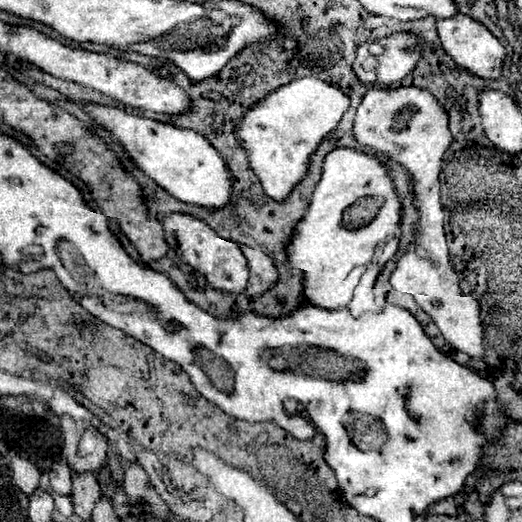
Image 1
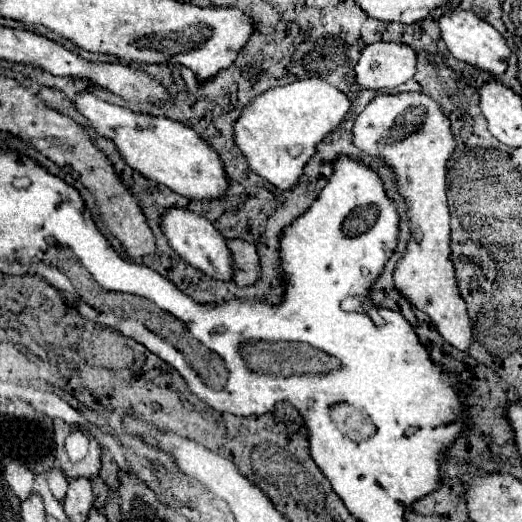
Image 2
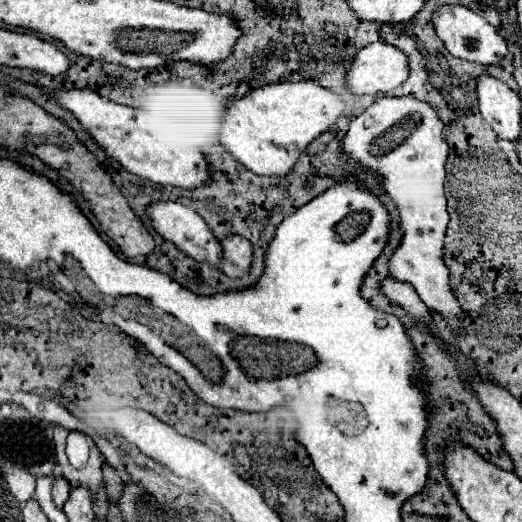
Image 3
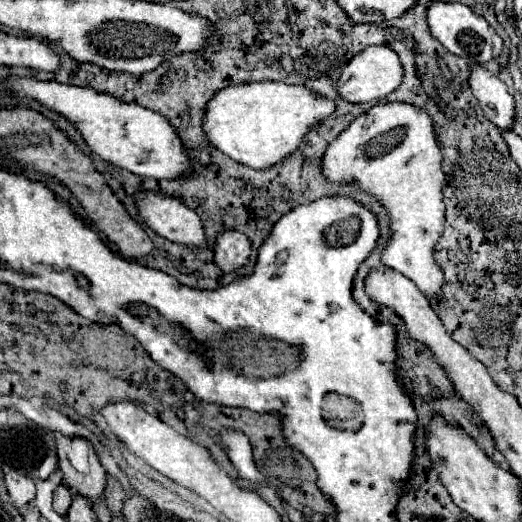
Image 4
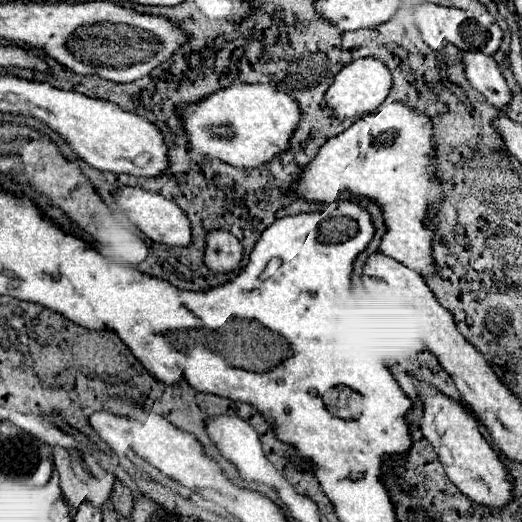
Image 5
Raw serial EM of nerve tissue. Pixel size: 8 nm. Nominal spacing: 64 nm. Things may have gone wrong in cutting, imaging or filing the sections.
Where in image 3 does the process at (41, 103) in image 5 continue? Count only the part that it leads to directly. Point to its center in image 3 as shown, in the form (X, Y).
(148, 144)

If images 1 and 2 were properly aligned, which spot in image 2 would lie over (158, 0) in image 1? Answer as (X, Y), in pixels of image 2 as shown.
(165, 2)

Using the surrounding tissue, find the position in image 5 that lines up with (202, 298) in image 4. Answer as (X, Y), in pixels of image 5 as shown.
(197, 304)

